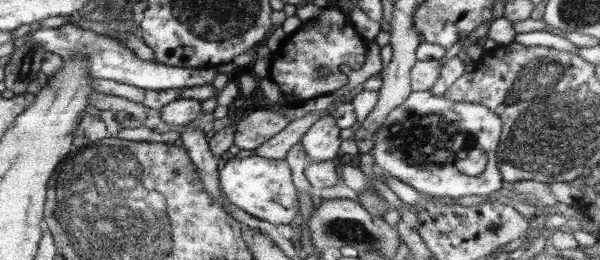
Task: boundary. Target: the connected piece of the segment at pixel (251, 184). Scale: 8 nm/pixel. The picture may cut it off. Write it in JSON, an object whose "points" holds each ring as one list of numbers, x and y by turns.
{"points":[[253,155,245,158,230,159,219,170,219,182,224,195,230,202,258,220,270,224,289,224,297,221,298,192,292,184,290,166,285,159,276,160]]}

